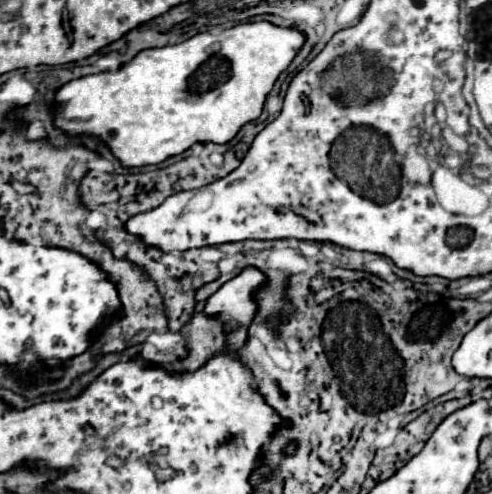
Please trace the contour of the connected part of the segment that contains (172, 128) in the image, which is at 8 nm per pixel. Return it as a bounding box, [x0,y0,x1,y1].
[56,22,306,166]

